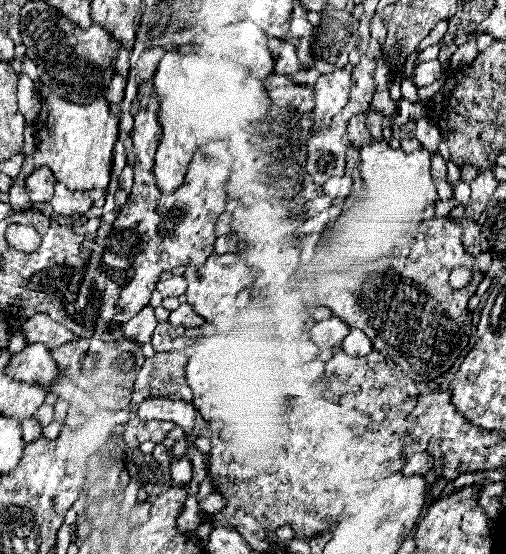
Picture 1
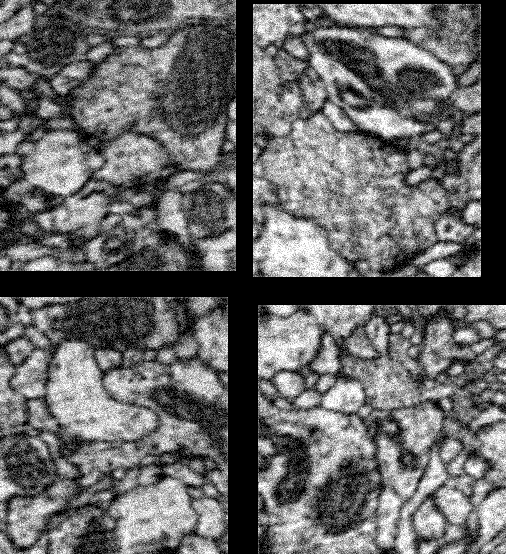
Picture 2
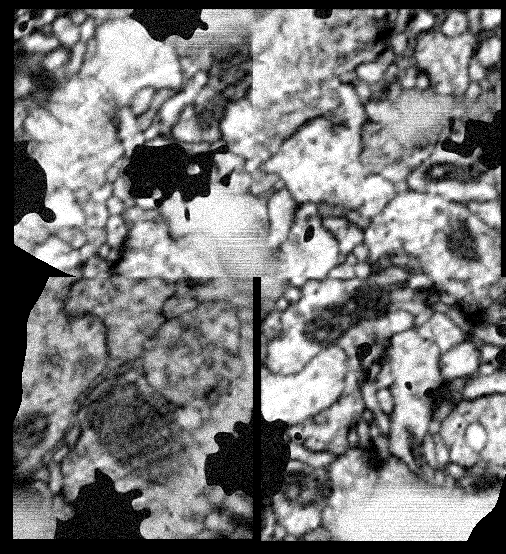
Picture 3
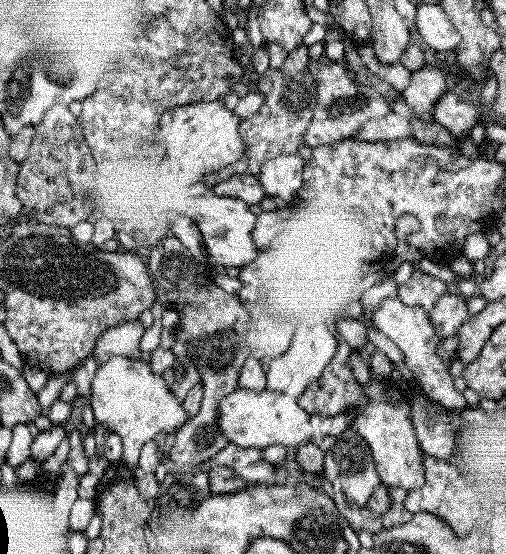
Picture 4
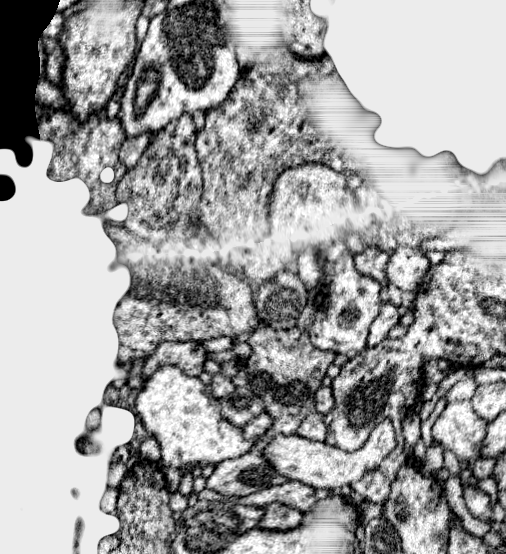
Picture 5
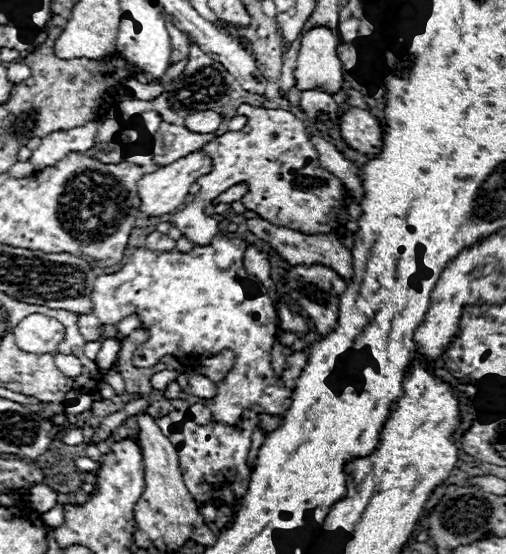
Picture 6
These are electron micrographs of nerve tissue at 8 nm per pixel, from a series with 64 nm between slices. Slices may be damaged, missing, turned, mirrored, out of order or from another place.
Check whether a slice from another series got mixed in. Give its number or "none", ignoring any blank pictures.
6

